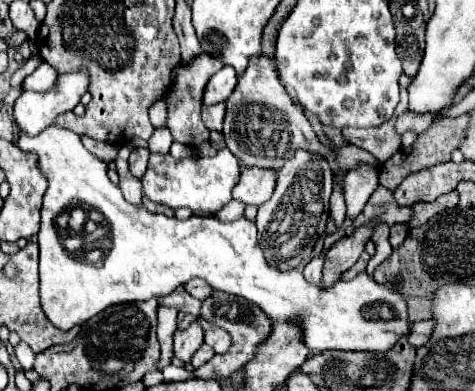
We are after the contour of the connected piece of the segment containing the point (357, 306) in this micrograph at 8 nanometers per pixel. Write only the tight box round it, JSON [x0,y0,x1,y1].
[17,123,409,353]

